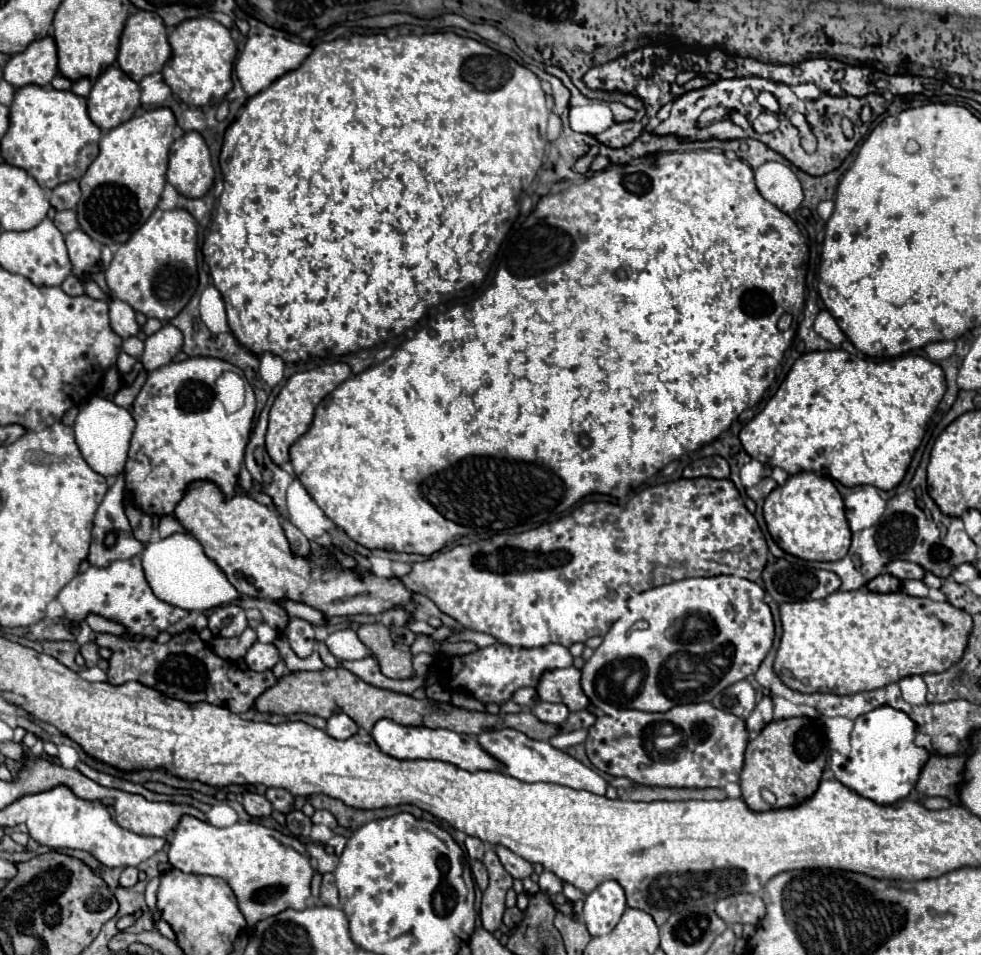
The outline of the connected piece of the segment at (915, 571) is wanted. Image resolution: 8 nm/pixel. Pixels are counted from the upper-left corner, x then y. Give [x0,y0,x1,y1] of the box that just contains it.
[885,561,925,579]

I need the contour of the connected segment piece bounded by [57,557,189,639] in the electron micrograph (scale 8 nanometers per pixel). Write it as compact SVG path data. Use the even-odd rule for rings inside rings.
M131 557L127 561L113 561L107 567L95 567L91 565L87 571L77 573L57 595L57 601L65 609L65 617L69 621L83 621L87 615L95 613L109 621L121 623L129 635L143 635L149 639L155 639L161 631L165 631L169 625L177 623L179 619L187 617L189 611L179 609L175 605L169 605L161 599L157 599L145 579L143 565L139 557Z

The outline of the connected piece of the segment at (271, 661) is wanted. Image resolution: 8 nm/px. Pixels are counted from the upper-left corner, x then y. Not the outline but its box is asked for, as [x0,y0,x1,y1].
[245,641,279,671]

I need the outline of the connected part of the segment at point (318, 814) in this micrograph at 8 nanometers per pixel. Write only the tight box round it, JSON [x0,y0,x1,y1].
[311,811,337,829]

